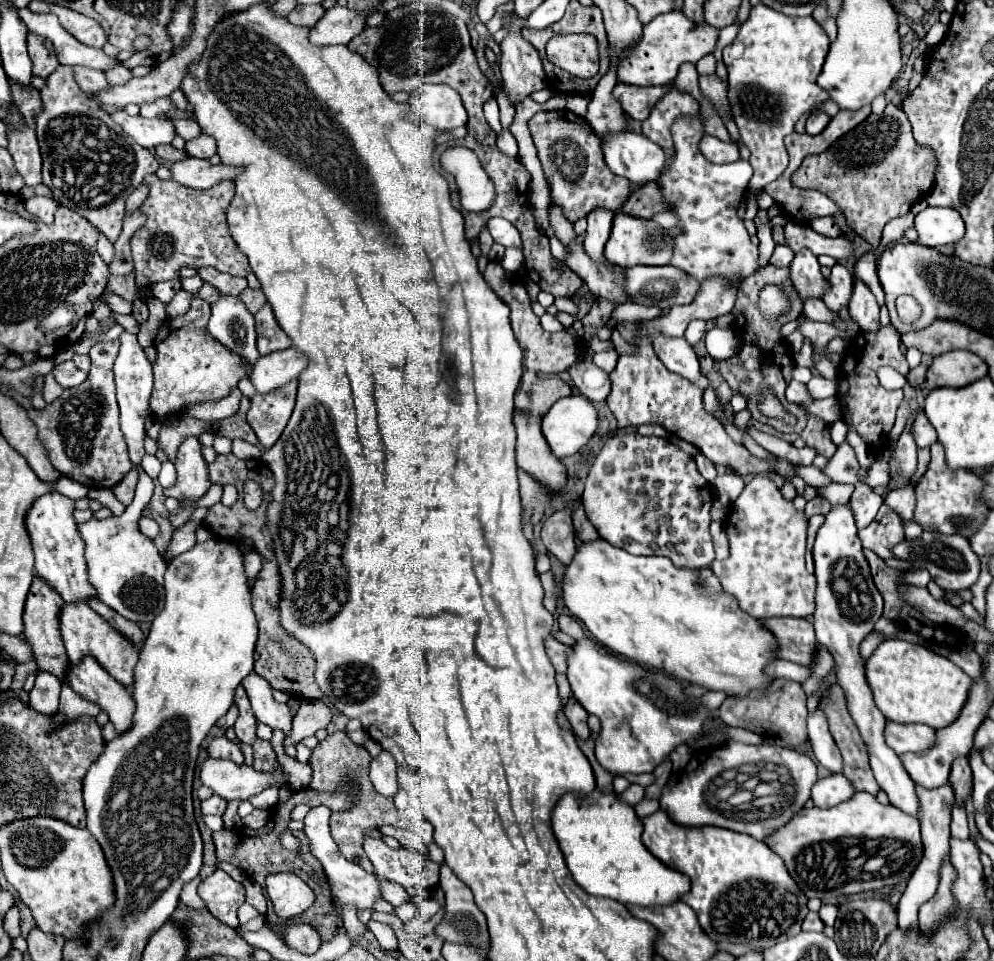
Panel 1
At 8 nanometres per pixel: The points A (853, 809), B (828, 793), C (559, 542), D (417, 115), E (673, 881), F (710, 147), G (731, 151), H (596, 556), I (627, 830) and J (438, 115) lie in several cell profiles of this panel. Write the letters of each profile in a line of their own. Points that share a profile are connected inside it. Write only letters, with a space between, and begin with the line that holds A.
A
B
C
D J
E I
F G
H

